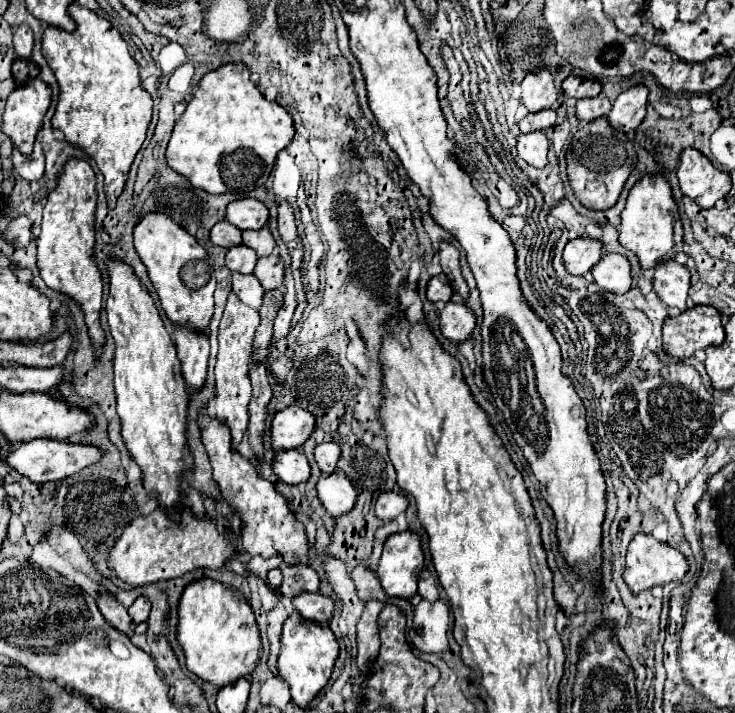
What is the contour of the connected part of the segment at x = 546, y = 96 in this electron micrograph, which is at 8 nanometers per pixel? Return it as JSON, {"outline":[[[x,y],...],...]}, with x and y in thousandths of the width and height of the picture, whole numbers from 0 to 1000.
{"outline":[[[746,98],[721,101],[710,112],[710,143],[721,157],[735,157],[748,151],[759,137],[759,126],[754,121],[754,109]]]}

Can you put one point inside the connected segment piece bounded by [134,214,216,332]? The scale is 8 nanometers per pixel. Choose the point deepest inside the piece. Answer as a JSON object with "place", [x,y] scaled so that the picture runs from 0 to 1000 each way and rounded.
{"place":[223,346]}

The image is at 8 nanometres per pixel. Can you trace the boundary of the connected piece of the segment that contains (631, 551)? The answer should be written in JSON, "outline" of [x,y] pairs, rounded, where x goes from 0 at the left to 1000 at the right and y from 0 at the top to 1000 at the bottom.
{"outline":[[[865,749],[854,766],[854,777],[852,777],[852,797],[849,797],[849,813],[857,822],[857,827],[863,833],[895,822],[895,819],[906,819],[906,816],[922,816],[931,805],[936,802],[936,788],[931,783],[931,777],[925,777],[925,771],[895,760],[890,752],[884,749]]]}

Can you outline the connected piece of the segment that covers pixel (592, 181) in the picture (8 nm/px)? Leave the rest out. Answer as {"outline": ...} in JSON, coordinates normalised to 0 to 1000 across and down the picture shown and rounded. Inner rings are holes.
{"outline":[[[824,135],[811,137],[789,137],[784,146],[784,165],[797,171],[781,188],[776,208],[770,210],[770,247],[781,266],[781,275],[792,289],[803,295],[827,295],[838,286],[852,250],[857,247],[865,230],[865,213],[860,199],[849,185],[838,185],[824,165],[833,146]],[[805,168],[805,171],[803,171]]]}

